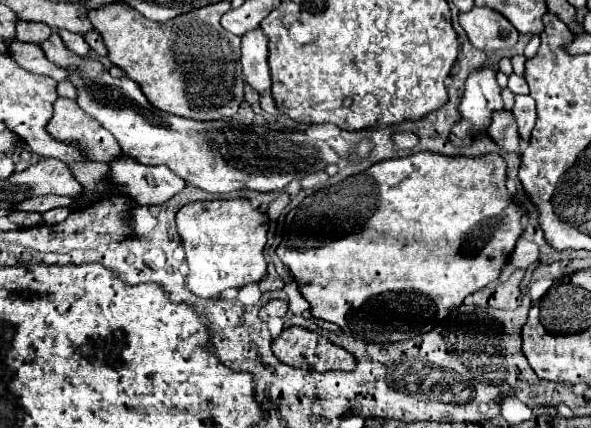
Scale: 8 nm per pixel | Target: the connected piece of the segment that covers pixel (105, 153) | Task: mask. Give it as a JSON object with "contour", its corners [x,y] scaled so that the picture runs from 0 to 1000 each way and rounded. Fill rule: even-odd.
{"contour":[[[100,229],[93,238],[80,304],[107,332],[130,332],[157,379],[191,379],[208,364],[201,332],[184,313],[184,304],[144,266],[127,234]]]}

